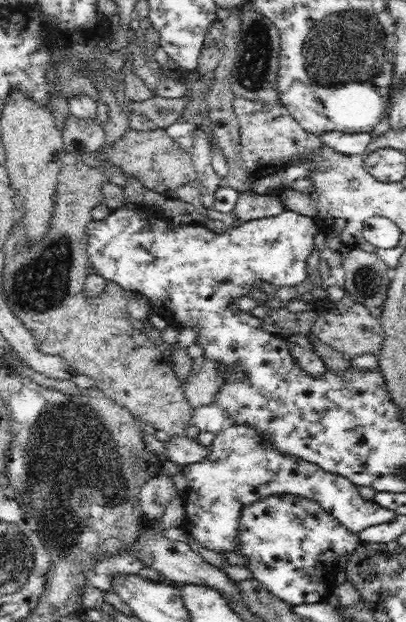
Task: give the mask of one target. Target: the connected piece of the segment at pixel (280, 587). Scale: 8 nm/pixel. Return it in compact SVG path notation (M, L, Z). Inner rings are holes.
M273 494L243 506L237 529L240 541L240 550L237 552L247 557L246 566L254 579L261 582L271 594L294 606L325 602L335 592L336 574L342 570L337 566L337 558L351 555L361 542L357 535L346 529L344 524L323 510L318 502L296 494Z

